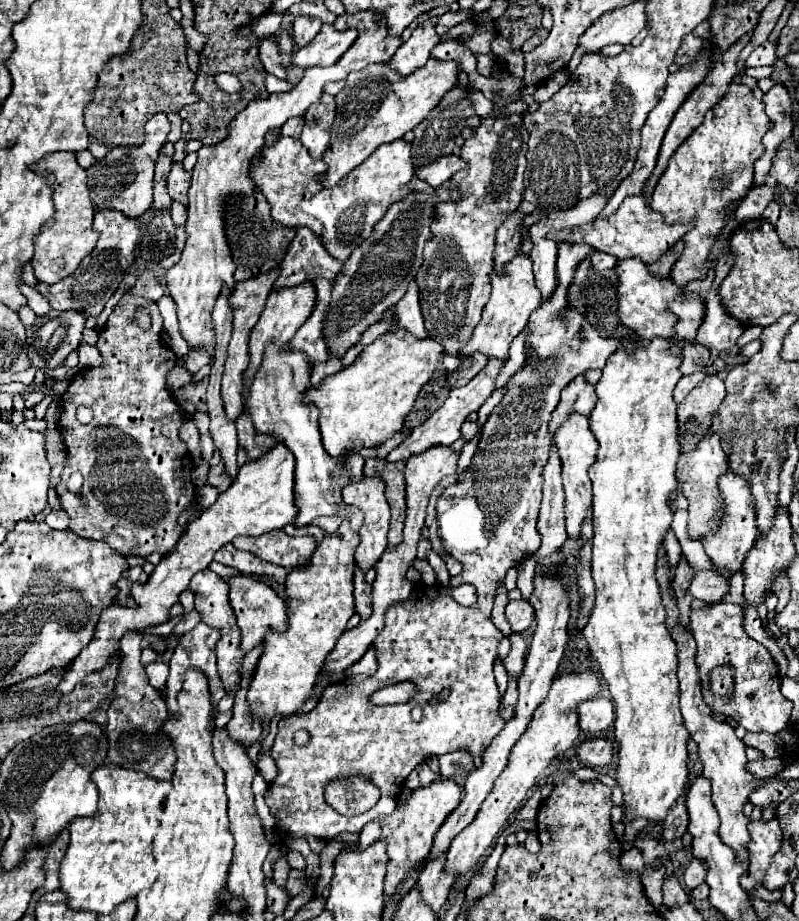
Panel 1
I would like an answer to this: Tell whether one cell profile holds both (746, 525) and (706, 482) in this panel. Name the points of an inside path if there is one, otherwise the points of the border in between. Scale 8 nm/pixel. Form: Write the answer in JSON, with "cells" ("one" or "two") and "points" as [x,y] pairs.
{"cells":"two","points":[[701,541],[706,534],[715,533],[719,527],[719,517],[723,513],[723,498],[717,483],[719,482],[719,477],[729,467]]}

